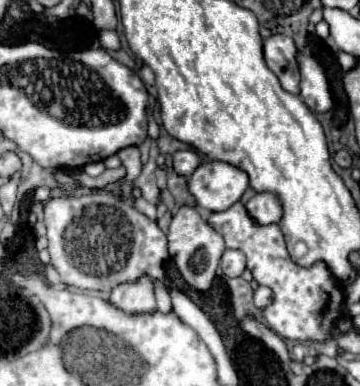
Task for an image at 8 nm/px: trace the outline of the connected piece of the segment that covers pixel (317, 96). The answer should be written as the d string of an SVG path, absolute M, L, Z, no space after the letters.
M299 54L301 68L301 98L315 114L329 112L333 108L333 98L329 92L327 78L323 76L323 68L311 56Z

